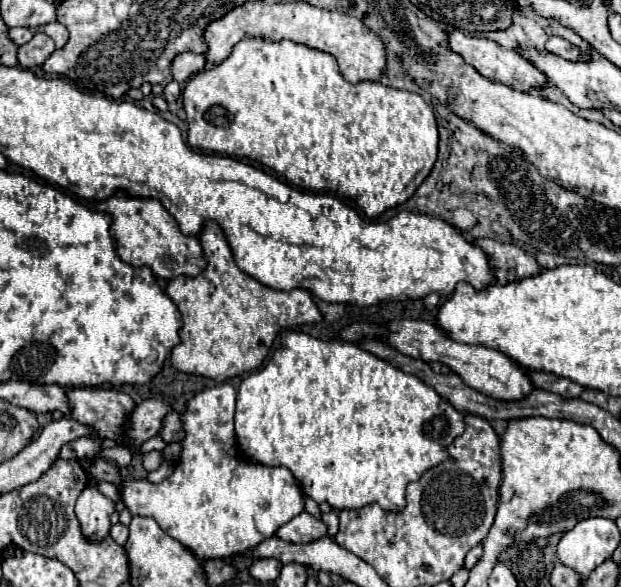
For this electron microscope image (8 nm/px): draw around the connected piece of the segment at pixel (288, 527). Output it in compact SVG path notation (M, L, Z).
M301 512L293 520L289 520L285 526L281 526L277 530L277 536L285 542L295 542L295 544L313 542L313 540L323 538L323 536L329 536L333 540L333 536L327 530L327 524L323 520L307 514L307 512Z

